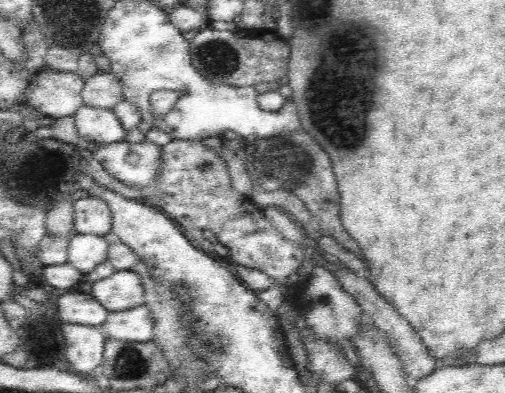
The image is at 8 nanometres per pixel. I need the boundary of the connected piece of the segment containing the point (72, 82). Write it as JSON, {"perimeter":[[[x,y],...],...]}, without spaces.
{"perimeter":[[[41,69],[28,81],[29,86],[24,96],[24,103],[53,119],[71,116],[84,104],[81,96],[84,81],[77,73],[60,73],[53,69]]]}

